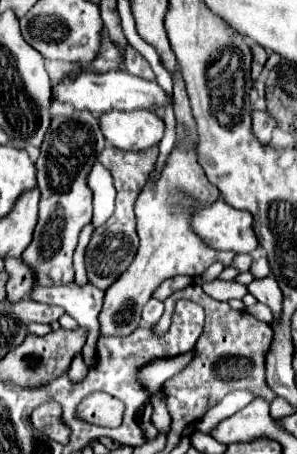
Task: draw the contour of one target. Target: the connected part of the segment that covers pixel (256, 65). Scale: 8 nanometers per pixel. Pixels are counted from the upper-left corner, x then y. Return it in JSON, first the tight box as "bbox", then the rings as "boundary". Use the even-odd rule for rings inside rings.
{"bbox":[251,44,267,78],"boundary":[[[251,44],[251,50],[253,50],[253,66],[251,66],[251,76],[257,78],[259,72],[263,70],[265,62],[267,62],[267,52],[259,46],[259,44]]]}

